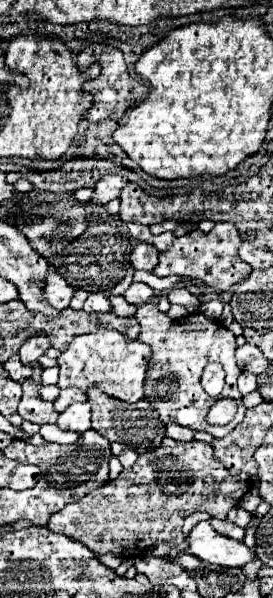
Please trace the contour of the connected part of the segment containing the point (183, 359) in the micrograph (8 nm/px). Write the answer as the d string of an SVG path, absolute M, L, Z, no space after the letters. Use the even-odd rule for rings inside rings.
M153 303L139 306L135 317L142 327L138 340L152 346L152 360L148 368L150 374L146 378L146 400L158 410L160 420L164 424L172 422L192 430L202 430L214 438L224 438L226 434L230 434L236 428L236 424L242 422L246 412L242 404L242 394L236 388L236 378L240 376L240 368L236 366L234 360L234 350L236 350L234 334L220 322L208 320L204 314L192 314L188 316L188 322L170 320ZM208 362L220 362L226 370L226 388L222 390L220 398L234 398L238 402L236 418L226 426L212 426L206 422L208 410L216 402L212 396L204 392L200 384L202 370L206 368Z

